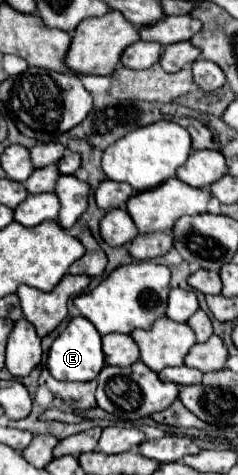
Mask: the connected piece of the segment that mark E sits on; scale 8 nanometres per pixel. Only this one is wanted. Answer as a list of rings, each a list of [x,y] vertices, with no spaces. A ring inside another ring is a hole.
[[[77,316],[69,322],[69,326],[55,338],[47,352],[47,368],[57,380],[75,380],[89,382],[95,380],[101,368],[105,366],[105,354],[101,350],[101,334],[97,328],[83,316]]]

